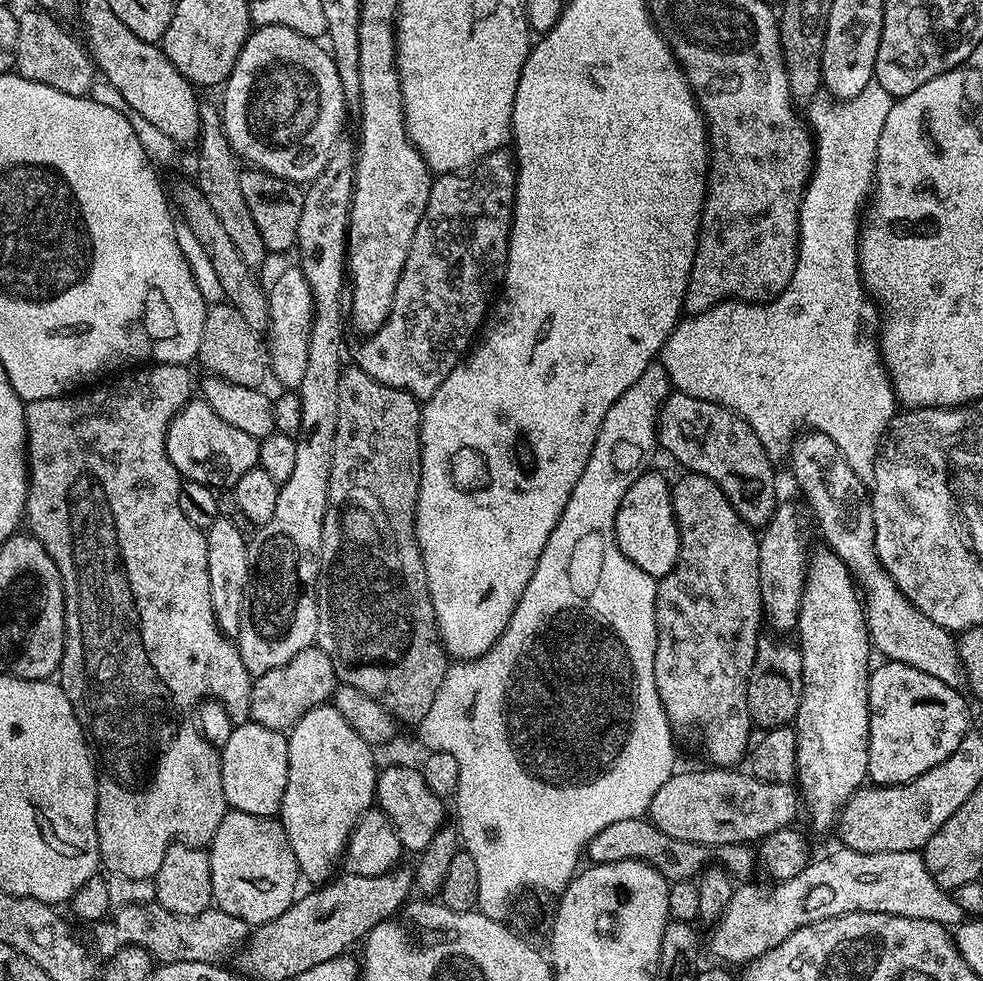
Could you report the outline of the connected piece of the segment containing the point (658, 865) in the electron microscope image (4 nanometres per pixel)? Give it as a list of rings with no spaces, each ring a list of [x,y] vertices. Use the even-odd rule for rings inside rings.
[[[635,816],[626,818],[623,822],[614,822],[611,826],[606,826],[606,830],[598,830],[598,834],[590,838],[586,856],[587,859],[589,856],[592,864],[641,860],[644,864],[654,866],[654,870],[658,870],[665,880],[671,882],[692,880],[709,863],[708,852],[705,845],[670,838],[670,834],[662,834],[662,830],[658,830],[658,826],[654,826],[651,820]]]

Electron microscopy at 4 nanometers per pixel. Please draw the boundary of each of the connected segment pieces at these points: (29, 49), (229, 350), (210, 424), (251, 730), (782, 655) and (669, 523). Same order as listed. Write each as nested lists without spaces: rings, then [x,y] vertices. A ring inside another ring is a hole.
[[[36,6],[29,12],[21,11],[17,15],[18,50],[15,71],[27,80],[54,86],[54,90],[62,90],[62,94],[88,96],[91,93],[92,79],[97,79],[97,69],[87,47],[77,37],[76,41],[56,19],[53,13]]]
[[[227,302],[213,304],[206,314],[206,326],[202,326],[202,342],[200,343],[199,363],[208,367],[213,376],[220,376],[226,382],[238,386],[260,388],[266,376],[266,352],[262,347],[261,337],[250,326],[246,326],[246,318],[234,310]]]
[[[193,398],[170,422],[166,454],[184,480],[193,480],[213,490],[235,489],[238,478],[259,465],[260,441],[222,422],[203,398]]]
[[[238,724],[219,749],[222,790],[229,809],[275,817],[282,806],[288,785],[288,738],[281,729],[261,724]]]
[[[772,634],[761,635],[756,641],[756,657],[754,666],[748,673],[748,712],[752,716],[752,723],[757,729],[783,728],[791,725],[796,719],[796,711],[802,698],[802,658],[800,649],[795,643],[787,644],[787,639],[777,638]]]
[[[645,471],[636,479],[634,486],[626,490],[616,515],[616,541],[622,554],[626,554],[638,570],[646,570],[646,574],[663,578],[678,562],[680,531],[672,505],[672,484],[666,477],[652,471]]]

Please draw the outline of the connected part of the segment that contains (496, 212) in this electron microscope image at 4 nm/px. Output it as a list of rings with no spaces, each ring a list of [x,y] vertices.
[[[508,150],[491,152],[489,156],[483,156],[477,164],[473,164],[471,168],[465,168],[462,172],[445,172],[433,179],[430,198],[426,202],[426,210],[418,222],[418,230],[414,230],[414,238],[410,242],[410,254],[406,254],[406,266],[402,266],[402,274],[398,278],[398,286],[394,290],[394,298],[388,316],[384,320],[384,325],[377,332],[365,335],[361,339],[364,341],[356,348],[355,367],[370,374],[370,378],[374,378],[374,382],[382,382],[382,386],[394,386],[398,390],[406,390],[421,402],[432,396],[434,390],[438,390],[438,386],[442,386],[442,382],[446,382],[446,374],[450,374],[454,370],[454,366],[464,359],[474,337],[481,331],[486,320],[486,313],[490,308],[490,301],[493,299],[492,291],[495,288],[497,291],[498,285],[503,281],[504,268],[508,265],[508,239],[512,233],[512,211],[515,201],[516,158]]]

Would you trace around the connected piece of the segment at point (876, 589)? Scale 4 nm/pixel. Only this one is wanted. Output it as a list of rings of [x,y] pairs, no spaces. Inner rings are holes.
[[[811,430],[805,431],[799,438],[793,439],[790,445],[790,461],[792,460],[792,476],[796,479],[798,487],[804,491],[803,503],[809,504],[812,507],[812,512],[816,515],[816,524],[820,527],[820,532],[824,535],[823,543],[833,552],[838,559],[844,563],[848,568],[848,573],[851,574],[853,581],[858,585],[859,591],[862,593],[862,603],[864,605],[864,619],[868,621],[868,638],[873,649],[876,648],[881,652],[885,661],[893,660],[899,664],[906,666],[914,666],[914,670],[922,670],[922,674],[930,674],[930,678],[938,678],[938,682],[942,682],[946,686],[960,690],[965,687],[966,677],[964,674],[964,663],[960,660],[960,649],[953,633],[949,632],[947,628],[938,626],[934,622],[930,622],[930,618],[926,618],[911,602],[907,600],[904,595],[896,588],[896,583],[892,581],[888,572],[882,566],[879,558],[876,557],[876,543],[874,542],[874,510],[872,509],[872,498],[870,495],[869,485],[862,482],[862,478],[858,478],[858,474],[854,474],[854,470],[850,470],[850,462],[846,462],[846,458],[842,454],[842,450],[838,450],[838,446],[834,446],[834,442],[830,442],[830,438],[821,432],[814,432]]]

